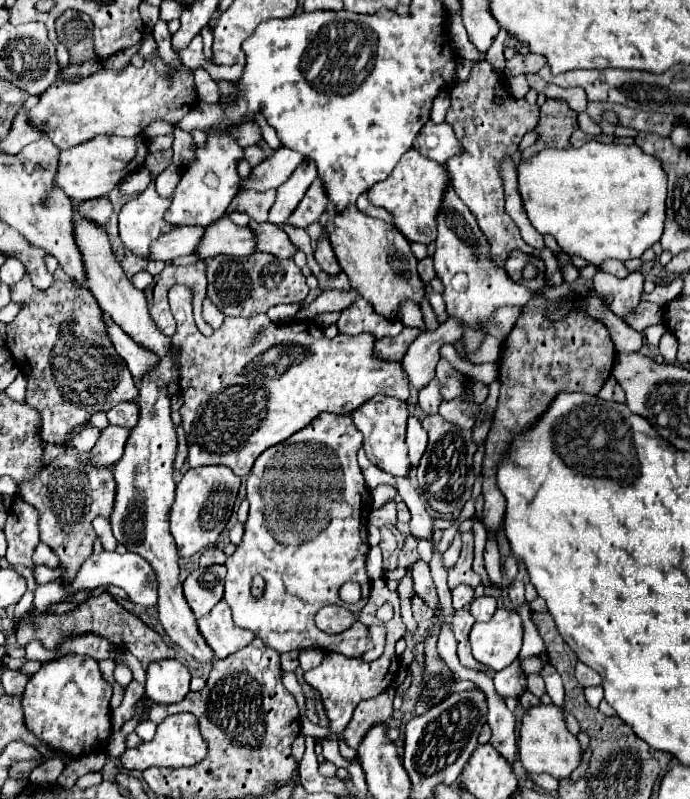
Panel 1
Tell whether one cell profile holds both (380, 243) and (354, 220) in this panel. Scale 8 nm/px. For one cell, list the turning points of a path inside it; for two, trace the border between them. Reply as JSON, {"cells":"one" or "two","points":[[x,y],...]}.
{"cells":"one","points":[[365,237]]}

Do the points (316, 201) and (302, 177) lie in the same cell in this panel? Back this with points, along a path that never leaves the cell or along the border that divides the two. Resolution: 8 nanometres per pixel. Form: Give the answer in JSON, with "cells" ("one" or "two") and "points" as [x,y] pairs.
{"cells":"two","points":[[287,223],[288,217],[294,212],[298,203],[302,201],[314,179],[318,177]]}

